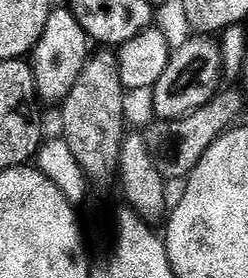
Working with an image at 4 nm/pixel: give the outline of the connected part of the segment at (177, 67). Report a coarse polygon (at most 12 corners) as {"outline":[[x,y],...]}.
{"outline":[[210,39],[172,51],[151,90],[158,121],[198,112],[222,87]]}

